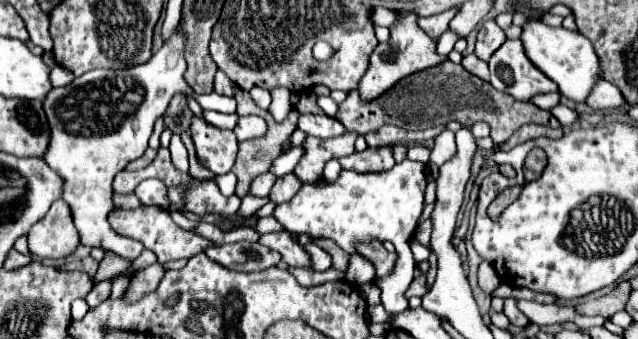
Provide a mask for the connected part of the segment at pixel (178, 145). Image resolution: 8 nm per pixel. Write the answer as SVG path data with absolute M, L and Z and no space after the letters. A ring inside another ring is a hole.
M173 133L171 137L171 145L169 145L169 151L171 151L171 157L173 157L173 163L177 163L175 167L179 167L181 171L189 171L189 155L187 155L187 149L179 137L179 133Z

